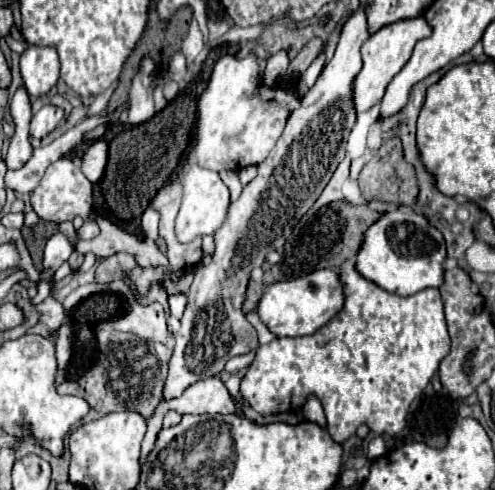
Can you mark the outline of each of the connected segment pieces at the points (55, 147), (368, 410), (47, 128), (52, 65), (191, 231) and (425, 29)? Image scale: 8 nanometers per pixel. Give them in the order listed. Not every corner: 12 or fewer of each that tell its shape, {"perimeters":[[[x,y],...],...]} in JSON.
{"perimeters":[[[86,119],[52,143],[38,147],[30,161],[8,169],[6,187],[30,193],[46,167],[82,143]],[[340,265],[344,307],[260,345],[262,417],[322,401],[334,441],[398,435],[450,351],[438,289]],[[44,105],[32,117],[30,135],[52,133],[62,119],[60,107]],[[28,45],[20,55],[24,87],[46,95],[58,81],[54,47]],[[198,165],[182,177],[176,239],[190,243],[224,223],[230,191]],[[424,17],[396,21],[362,47],[352,83],[356,113],[382,101],[414,45],[430,35]]]}

